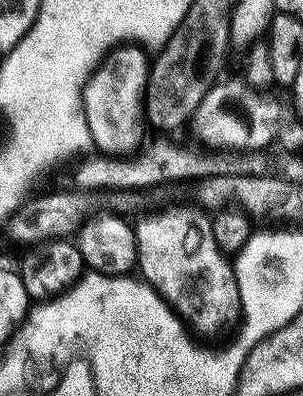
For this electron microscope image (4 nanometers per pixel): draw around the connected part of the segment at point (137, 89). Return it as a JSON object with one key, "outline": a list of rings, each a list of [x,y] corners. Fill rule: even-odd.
{"outline":[[[125,43],[110,50],[82,90],[84,115],[92,146],[104,156],[128,156],[139,146],[139,123],[151,66],[148,54],[136,44]]]}

